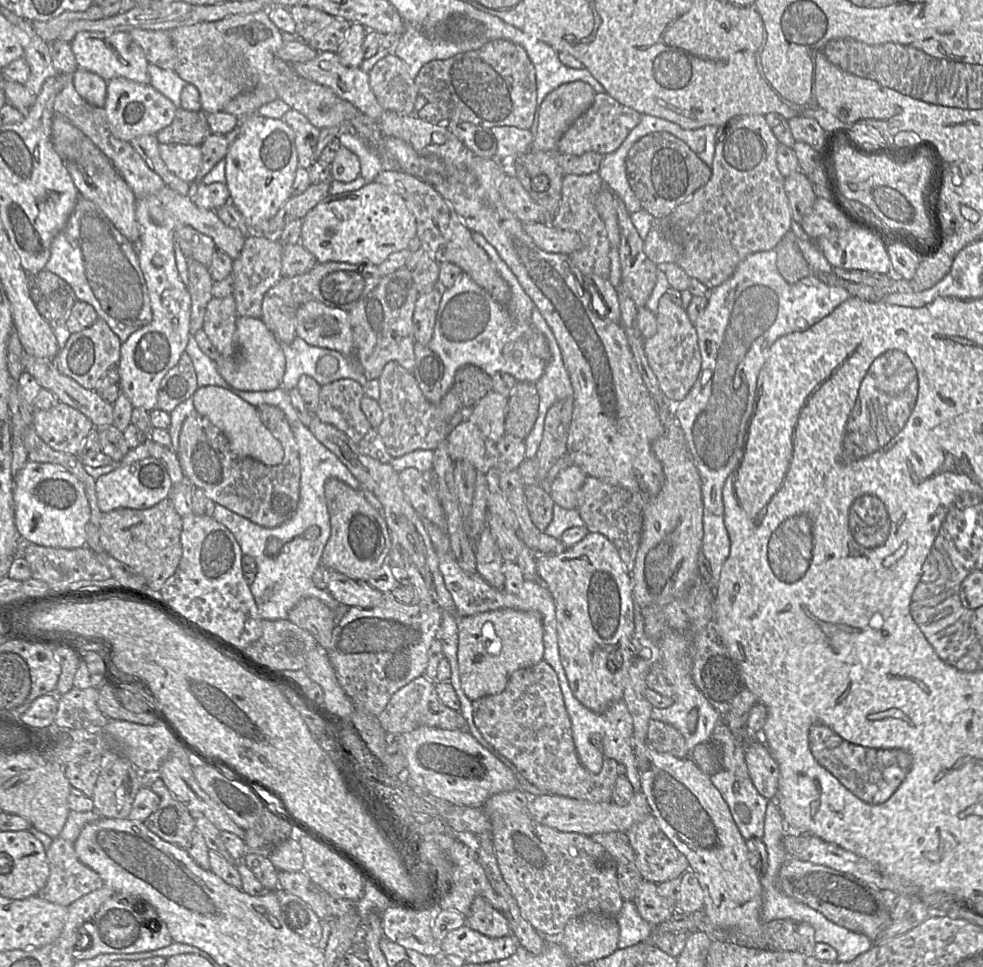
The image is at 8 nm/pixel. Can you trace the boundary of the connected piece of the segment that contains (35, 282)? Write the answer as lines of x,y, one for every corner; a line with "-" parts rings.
45,269
27,273
27,285
39,313
51,324
63,323
77,301
69,284

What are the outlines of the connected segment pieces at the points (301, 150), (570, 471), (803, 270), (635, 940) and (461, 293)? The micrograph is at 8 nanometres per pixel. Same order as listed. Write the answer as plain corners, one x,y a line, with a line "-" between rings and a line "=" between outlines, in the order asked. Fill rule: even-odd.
294,109
287,111
282,120
287,123
294,132
298,167
310,168
315,162
314,150
321,130
311,124
303,114
=
575,465
561,470
550,485
550,494
554,502
568,510
576,509
578,493
587,476
=
787,232
775,250
778,271
788,283
797,283
810,275
811,270
801,253
794,233
=
625,900
616,916
619,925
618,948
627,948
648,941
655,927
639,914
633,901
=
472,232
472,239
485,250
498,273
508,283
511,298
507,305
499,304
488,291
464,272
452,287
443,290
433,335
427,344
444,364
441,380
442,397
452,387
458,368
464,365
474,365
491,376
497,372
504,372
512,375
518,382
536,383
543,375
547,362
534,356
528,348
527,340
534,306
531,298
485,237
478,232

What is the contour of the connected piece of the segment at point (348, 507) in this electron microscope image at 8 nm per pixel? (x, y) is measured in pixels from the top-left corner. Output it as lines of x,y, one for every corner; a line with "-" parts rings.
336,478
328,479
324,490
331,534
323,550
321,566
353,580
368,581
371,575
384,564
392,549
386,521
367,501
362,490
354,490

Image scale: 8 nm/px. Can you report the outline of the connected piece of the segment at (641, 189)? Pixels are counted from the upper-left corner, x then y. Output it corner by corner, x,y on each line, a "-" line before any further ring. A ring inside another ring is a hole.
662,131
645,135
631,147
626,158
626,173
642,209
656,219
662,219
705,185
711,178
712,170
683,140

